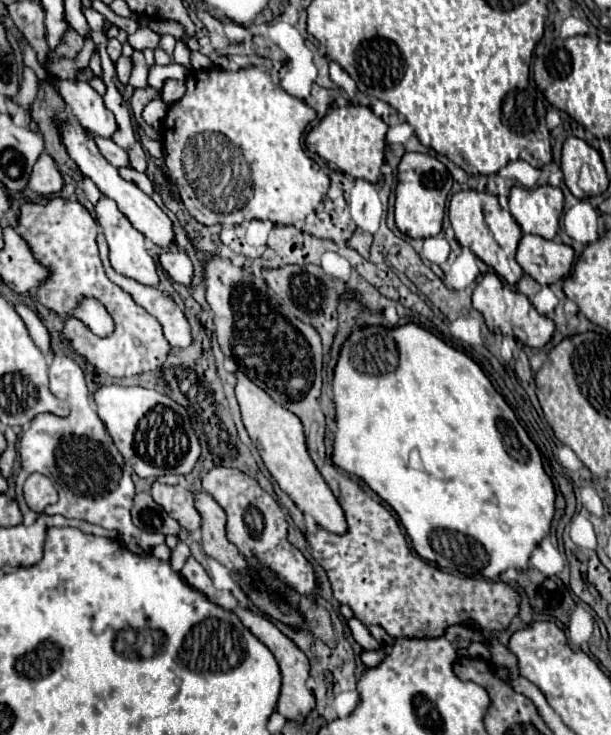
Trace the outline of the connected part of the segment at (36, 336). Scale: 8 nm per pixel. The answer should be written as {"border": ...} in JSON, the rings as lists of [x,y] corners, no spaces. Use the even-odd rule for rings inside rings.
{"border":[[[23,303],[15,305],[15,311],[17,311],[19,317],[23,319],[23,323],[25,323],[25,327],[27,327],[33,343],[47,355],[49,349],[51,349],[51,347],[49,347],[49,331],[47,331],[47,327],[41,323],[41,319],[37,317],[37,313],[31,311],[31,309],[29,309],[27,305],[23,305]]]}

